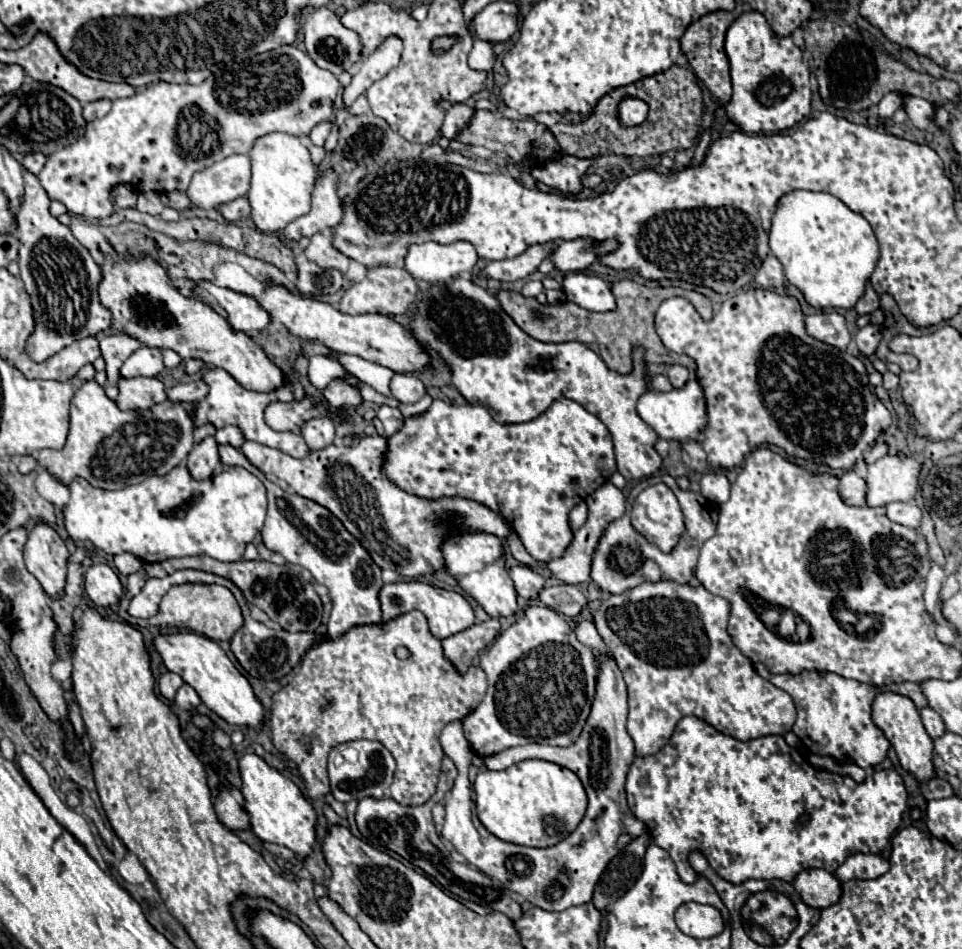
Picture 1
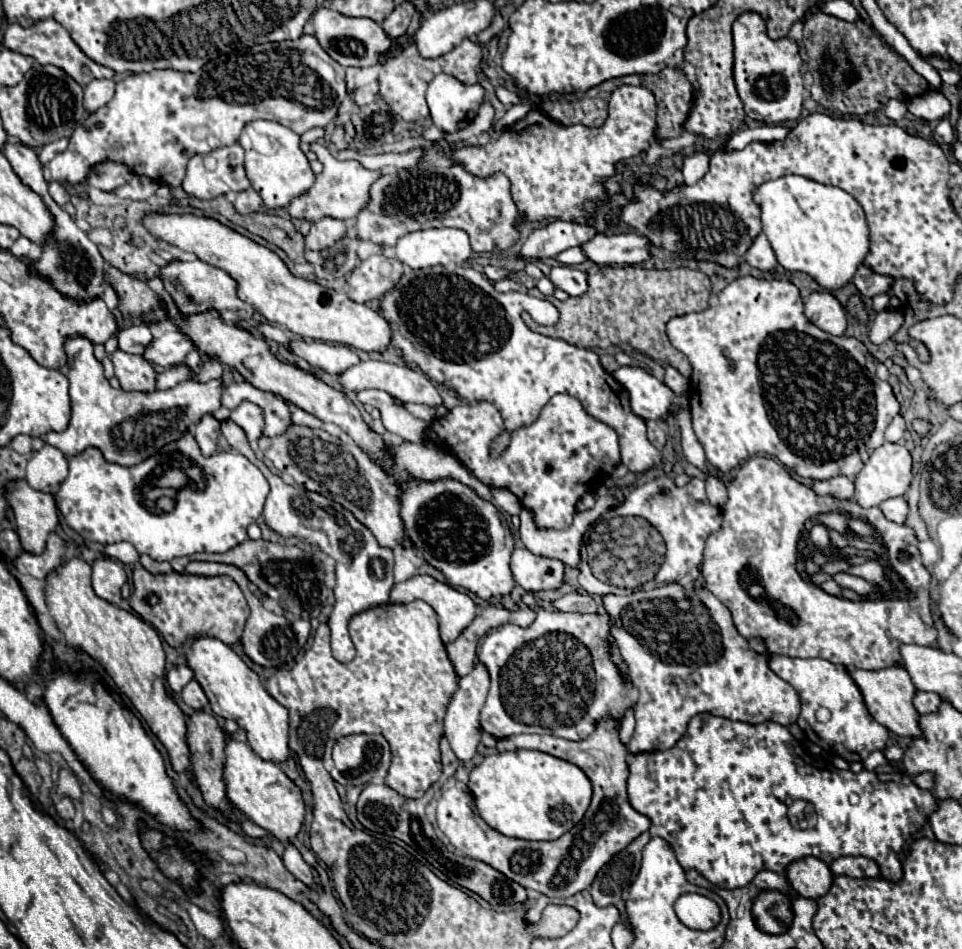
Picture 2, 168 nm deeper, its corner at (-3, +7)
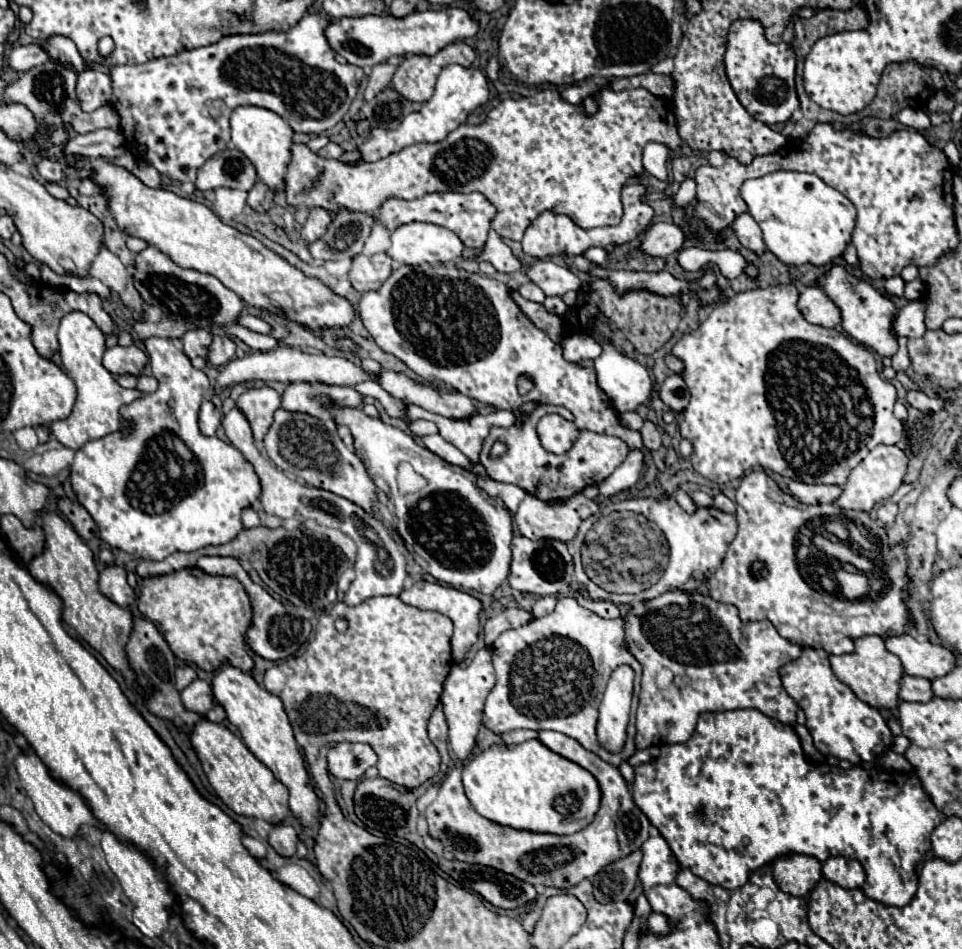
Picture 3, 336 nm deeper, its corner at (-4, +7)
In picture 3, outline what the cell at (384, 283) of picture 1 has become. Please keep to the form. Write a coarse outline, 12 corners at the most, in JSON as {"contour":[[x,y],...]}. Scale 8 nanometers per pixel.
{"contour":[[353,258],[349,280],[361,294],[377,290],[391,276],[391,258]]}

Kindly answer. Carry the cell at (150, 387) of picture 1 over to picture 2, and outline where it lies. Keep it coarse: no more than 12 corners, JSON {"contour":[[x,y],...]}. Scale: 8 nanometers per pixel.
{"contour":[[116,350],[110,358],[124,390],[154,390],[144,356]]}

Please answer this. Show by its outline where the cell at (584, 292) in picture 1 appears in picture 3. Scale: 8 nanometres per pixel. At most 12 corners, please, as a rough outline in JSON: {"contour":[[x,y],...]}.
{"contour":[[537,260],[527,276],[547,294],[579,290],[581,280],[565,266]]}

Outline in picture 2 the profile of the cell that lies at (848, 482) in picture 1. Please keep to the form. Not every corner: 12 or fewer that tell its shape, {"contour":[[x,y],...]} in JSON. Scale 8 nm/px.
{"contour":[[846,476],[814,482],[820,496],[850,500],[854,482]]}

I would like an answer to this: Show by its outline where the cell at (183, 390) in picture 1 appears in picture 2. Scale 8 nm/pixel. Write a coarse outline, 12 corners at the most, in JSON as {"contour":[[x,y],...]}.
{"contour":[[210,356],[196,382],[222,378],[224,368],[216,356]]}

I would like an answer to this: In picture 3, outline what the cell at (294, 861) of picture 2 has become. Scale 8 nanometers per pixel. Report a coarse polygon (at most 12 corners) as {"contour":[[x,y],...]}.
{"contour":[[275,824],[269,844],[279,856],[295,856],[297,832]]}

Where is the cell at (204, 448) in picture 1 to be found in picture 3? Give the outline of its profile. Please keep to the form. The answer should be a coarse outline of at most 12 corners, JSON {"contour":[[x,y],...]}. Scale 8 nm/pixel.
{"contour":[[205,400],[199,410],[199,430],[215,436],[221,424],[219,410]]}

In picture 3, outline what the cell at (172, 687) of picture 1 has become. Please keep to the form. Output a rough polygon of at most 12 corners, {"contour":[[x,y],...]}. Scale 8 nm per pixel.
{"contour":[[191,666],[177,668],[175,688],[183,690],[195,678]]}

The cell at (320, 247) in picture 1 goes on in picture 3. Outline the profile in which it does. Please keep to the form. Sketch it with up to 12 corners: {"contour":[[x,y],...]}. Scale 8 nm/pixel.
{"contour":[[311,208],[301,238],[311,244],[331,224],[331,214]]}

